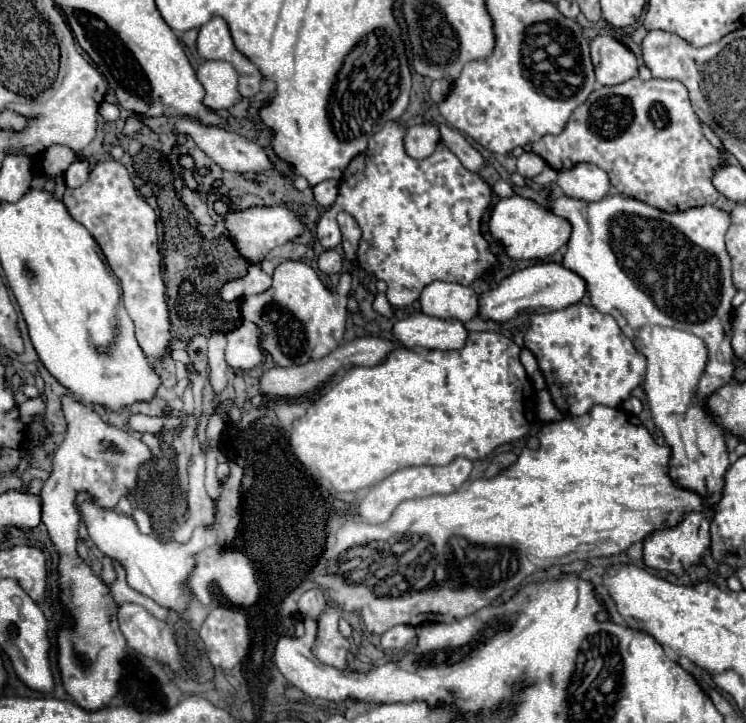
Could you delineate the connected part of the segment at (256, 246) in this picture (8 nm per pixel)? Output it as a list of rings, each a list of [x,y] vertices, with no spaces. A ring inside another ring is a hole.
[[[217,198],[213,202],[213,210],[223,218],[225,228],[229,232],[231,242],[237,246],[243,258],[247,258],[251,264],[259,264],[261,260],[267,258],[267,254],[277,248],[279,244],[285,244],[297,236],[303,234],[305,224],[285,206],[273,206],[273,208],[247,208],[247,210],[235,210],[229,202],[223,198]]]

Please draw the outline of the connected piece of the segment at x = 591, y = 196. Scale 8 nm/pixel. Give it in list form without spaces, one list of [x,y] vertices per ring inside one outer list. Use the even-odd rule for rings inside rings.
[[[575,164],[569,170],[559,170],[557,186],[563,190],[565,196],[595,202],[601,200],[609,190],[609,176],[605,170],[597,168],[595,164]]]

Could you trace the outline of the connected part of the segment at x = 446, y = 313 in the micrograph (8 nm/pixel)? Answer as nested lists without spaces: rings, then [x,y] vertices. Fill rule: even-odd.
[[[433,282],[419,298],[421,310],[435,318],[457,318],[467,322],[479,314],[479,298],[471,286],[455,282]]]

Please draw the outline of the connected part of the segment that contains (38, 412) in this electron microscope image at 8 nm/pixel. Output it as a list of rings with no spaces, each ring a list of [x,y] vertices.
[[[41,396],[29,398],[23,404],[19,404],[19,420],[23,424],[31,424],[37,416],[45,416],[45,402],[41,400]]]

